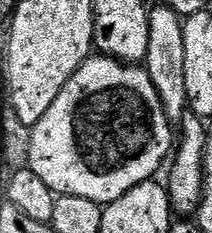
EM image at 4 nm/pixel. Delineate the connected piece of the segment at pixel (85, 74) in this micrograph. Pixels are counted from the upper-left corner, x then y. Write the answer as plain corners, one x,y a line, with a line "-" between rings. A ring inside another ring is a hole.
90,55
83,66
63,86
59,98
51,102
51,110
31,128
31,158
29,167
62,196
91,198
99,205
110,204
127,190
154,179
170,159
175,147
175,128
163,110
163,102
145,73
144,67
123,64
110,56

